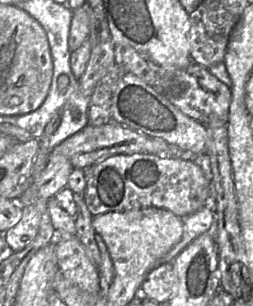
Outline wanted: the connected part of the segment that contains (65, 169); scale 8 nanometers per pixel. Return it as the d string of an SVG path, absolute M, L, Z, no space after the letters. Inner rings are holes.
M50 156L45 170L35 181L36 191L42 198L49 200L67 187L73 170L72 164L65 156Z

